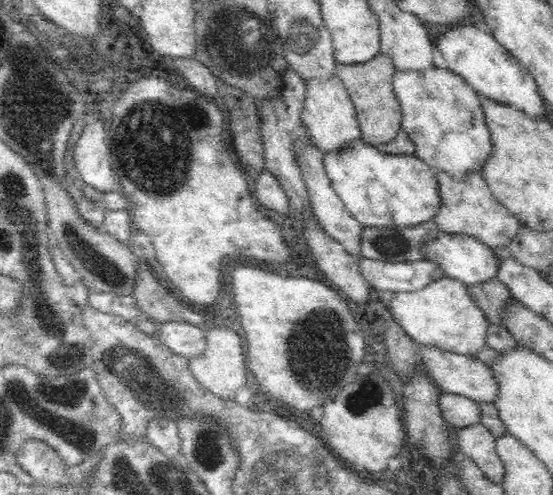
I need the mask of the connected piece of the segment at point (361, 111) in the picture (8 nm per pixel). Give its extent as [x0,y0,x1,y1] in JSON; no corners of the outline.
[335,53,401,147]

